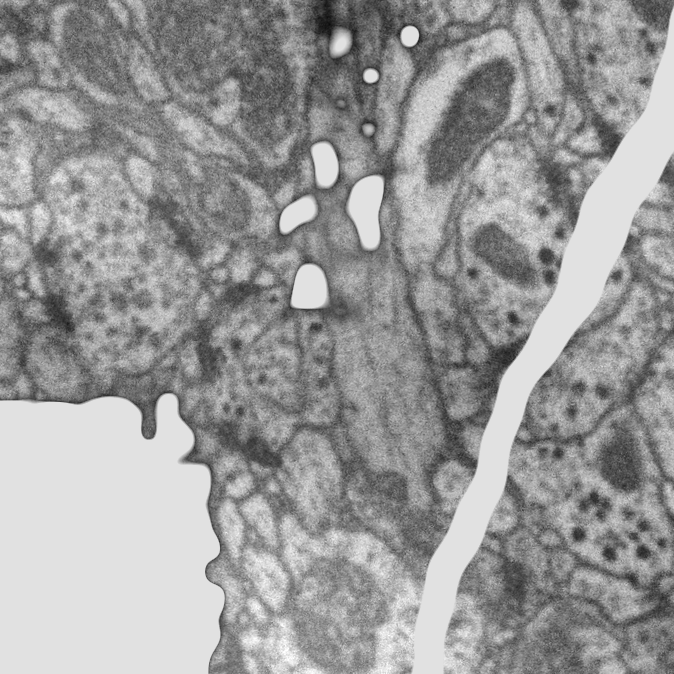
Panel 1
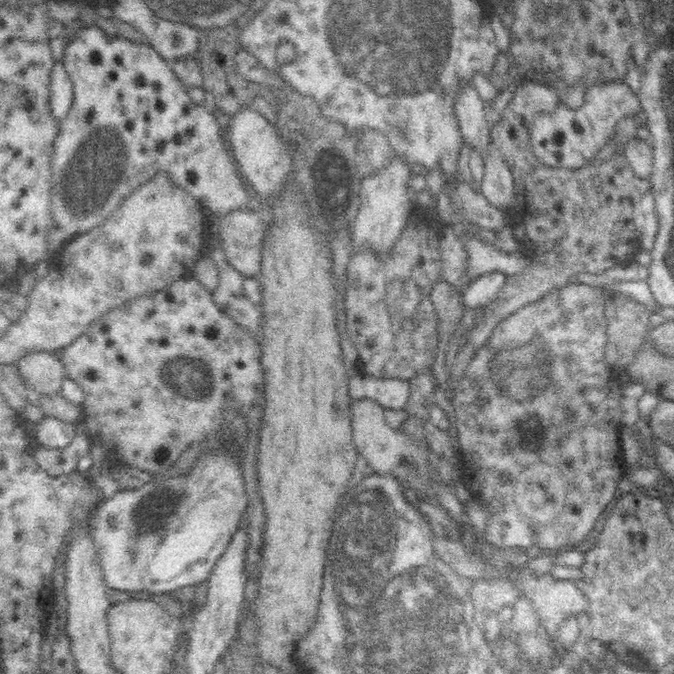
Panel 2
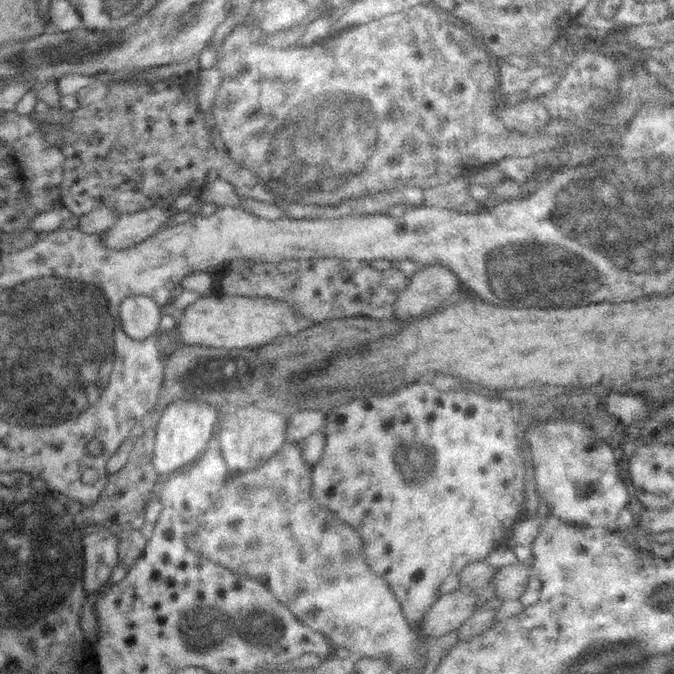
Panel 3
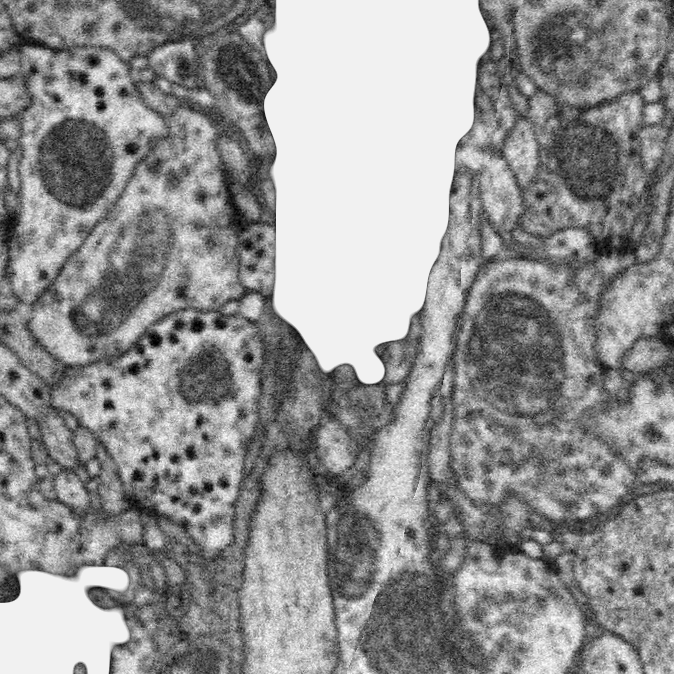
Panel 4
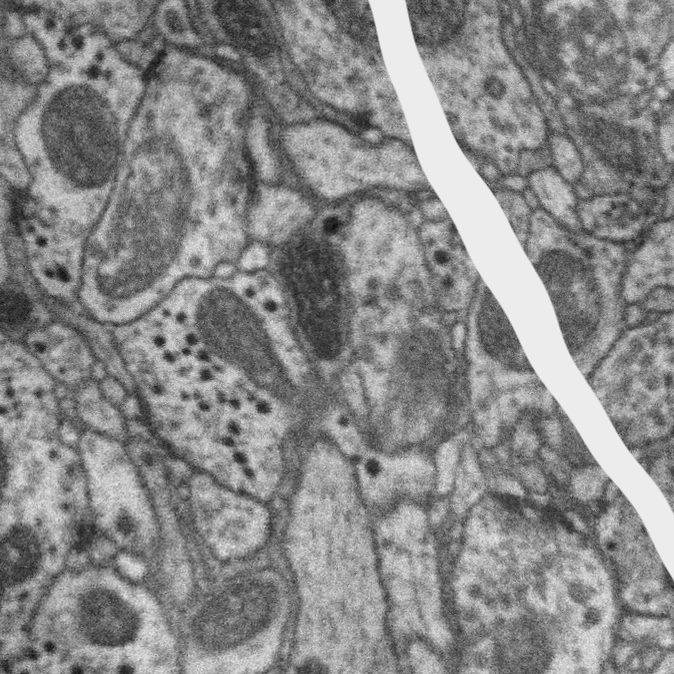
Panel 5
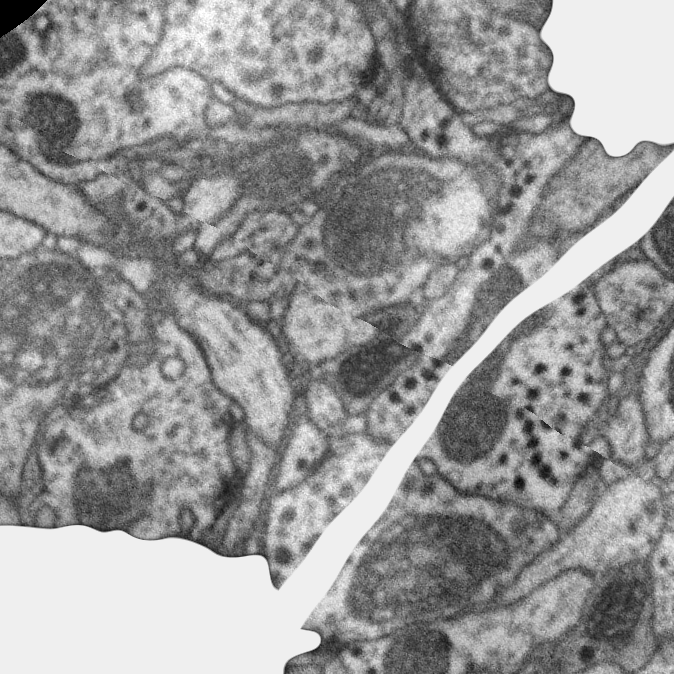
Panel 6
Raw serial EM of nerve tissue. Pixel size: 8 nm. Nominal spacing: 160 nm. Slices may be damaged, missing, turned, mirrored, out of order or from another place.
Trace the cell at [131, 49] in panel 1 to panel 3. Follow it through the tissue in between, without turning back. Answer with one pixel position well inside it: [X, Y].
[531, 115]

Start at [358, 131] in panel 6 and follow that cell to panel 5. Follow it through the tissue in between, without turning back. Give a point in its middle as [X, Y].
[448, 453]

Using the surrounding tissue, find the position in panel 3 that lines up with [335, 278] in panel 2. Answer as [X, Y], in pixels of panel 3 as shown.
[269, 357]

